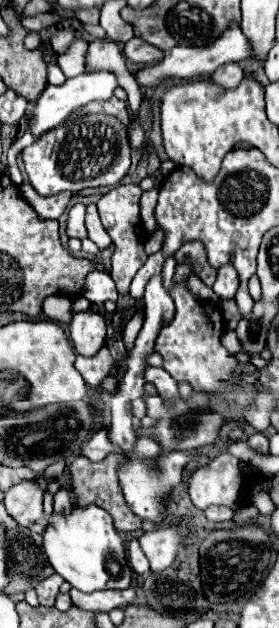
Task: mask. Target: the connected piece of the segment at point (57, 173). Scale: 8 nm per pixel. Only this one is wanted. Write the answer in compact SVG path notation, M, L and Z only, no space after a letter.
M93 114L77 118L65 126L37 138L31 146L23 148L25 174L41 196L53 196L59 192L81 192L85 188L115 186L129 170L129 140L127 130L119 120L105 114Z

